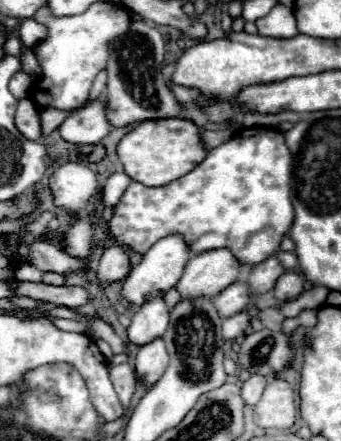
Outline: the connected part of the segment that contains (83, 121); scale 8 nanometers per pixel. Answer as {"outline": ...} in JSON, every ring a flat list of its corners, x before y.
{"outline":[[101,100,91,102,83,110,75,110,59,126,61,136,73,144,99,144,111,126,105,118,105,104]]}

